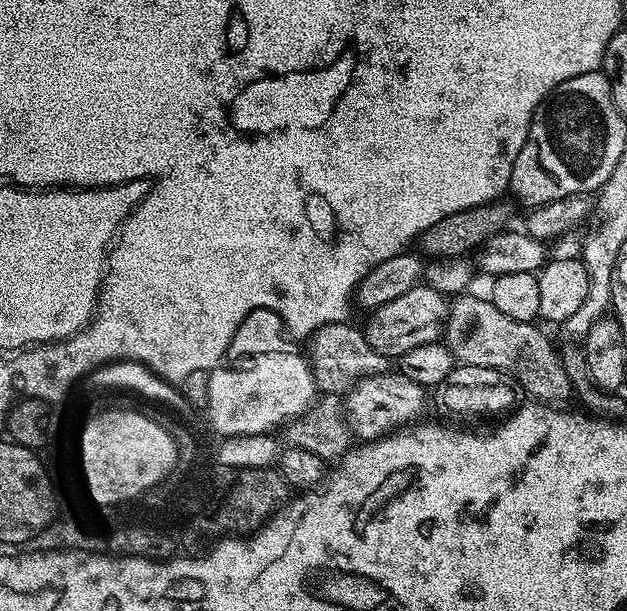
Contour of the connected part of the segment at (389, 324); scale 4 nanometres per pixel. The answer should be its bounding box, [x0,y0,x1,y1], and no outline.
[365,283,449,359]

